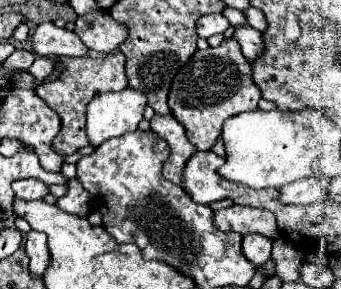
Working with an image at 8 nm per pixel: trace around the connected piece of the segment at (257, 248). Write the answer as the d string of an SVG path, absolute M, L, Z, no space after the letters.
M243 235L243 255L255 265L261 267L271 257L271 239L263 235Z

